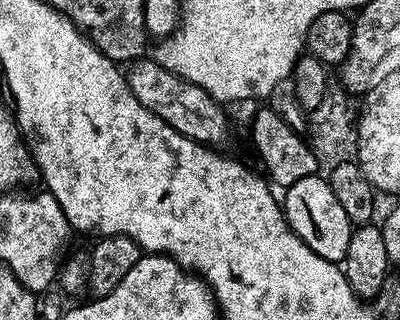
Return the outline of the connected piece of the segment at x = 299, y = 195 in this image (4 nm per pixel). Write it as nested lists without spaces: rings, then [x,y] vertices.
[[[320,175],[298,179],[298,183],[283,190],[282,208],[290,228],[306,247],[310,247],[310,251],[314,251],[314,255],[322,255],[322,259],[333,263],[343,262],[354,226],[350,219],[346,219],[346,211],[339,205],[328,180]]]

